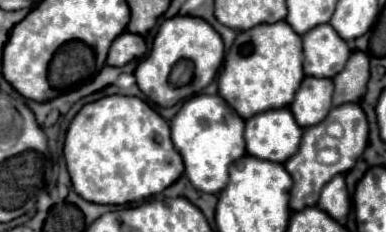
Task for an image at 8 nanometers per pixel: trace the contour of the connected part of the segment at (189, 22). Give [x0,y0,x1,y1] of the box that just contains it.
[135,16,223,108]

